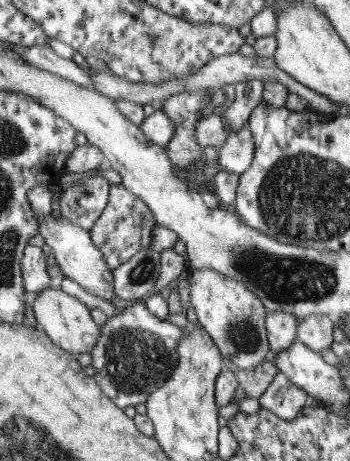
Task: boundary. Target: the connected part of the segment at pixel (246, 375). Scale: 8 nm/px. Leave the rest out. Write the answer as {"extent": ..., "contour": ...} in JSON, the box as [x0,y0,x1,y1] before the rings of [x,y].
{"extent":[222,355,279,400],"contour":[[[223,355],[222,362],[224,368],[234,372],[238,385],[245,390],[247,397],[259,400],[279,371],[272,361],[264,361],[263,364],[258,364],[250,369],[241,369]]]}

